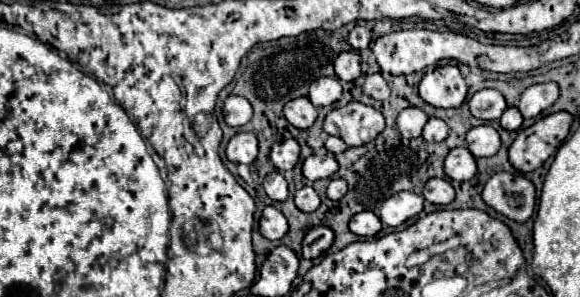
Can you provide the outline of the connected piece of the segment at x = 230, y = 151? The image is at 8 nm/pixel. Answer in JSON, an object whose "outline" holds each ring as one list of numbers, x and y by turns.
{"outline":[[237,133,227,143,225,153,227,153,227,159,233,163,253,163,259,153,257,137,253,133]]}

